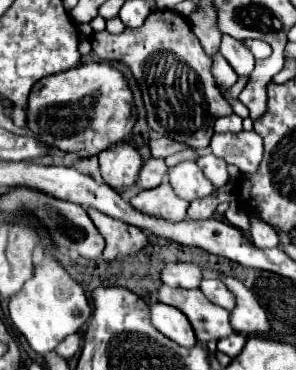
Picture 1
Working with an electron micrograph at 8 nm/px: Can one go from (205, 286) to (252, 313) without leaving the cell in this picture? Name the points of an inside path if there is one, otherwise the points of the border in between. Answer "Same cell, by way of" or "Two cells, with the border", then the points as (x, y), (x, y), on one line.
Two cells, with the border (216, 274), (217, 278), (220, 278), (232, 290), (233, 296), (235, 296), (236, 298), (235, 309), (231, 312)

